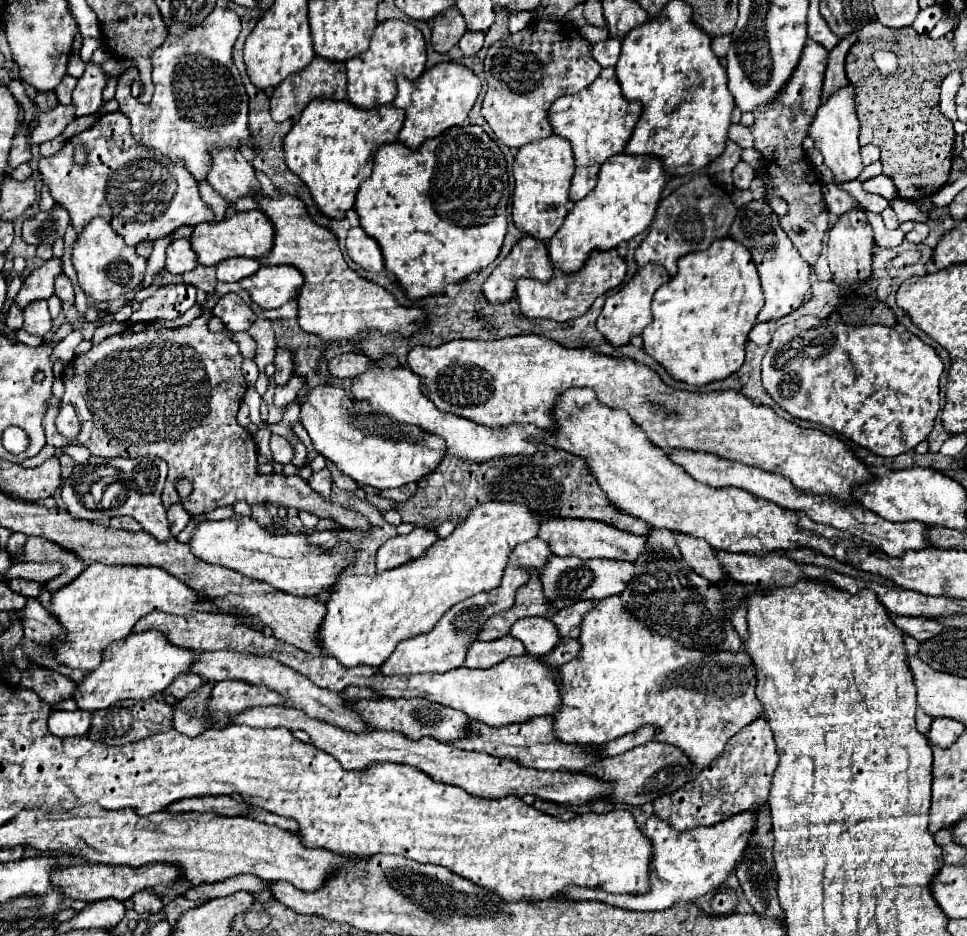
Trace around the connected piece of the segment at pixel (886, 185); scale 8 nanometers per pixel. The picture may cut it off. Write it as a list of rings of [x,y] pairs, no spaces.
[[[875,176],[875,178],[871,178],[871,180],[865,180],[865,182],[863,182],[863,188],[865,188],[865,192],[881,194],[881,196],[887,198],[887,200],[897,194],[895,184],[893,184],[887,176]]]

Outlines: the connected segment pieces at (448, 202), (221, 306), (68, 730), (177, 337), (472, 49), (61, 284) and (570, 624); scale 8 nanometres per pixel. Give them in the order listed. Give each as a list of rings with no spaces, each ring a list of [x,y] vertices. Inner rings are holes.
[[[465,124],[425,140],[417,150],[403,142],[383,144],[375,154],[373,174],[357,192],[355,210],[361,228],[377,238],[385,268],[397,276],[409,298],[423,298],[443,294],[447,284],[465,280],[471,272],[489,266],[497,258],[507,232],[507,198],[509,176],[503,152],[481,126]]]
[[[229,292],[223,298],[219,298],[217,306],[213,308],[213,314],[217,318],[221,318],[225,322],[225,326],[233,332],[237,332],[237,330],[245,332],[251,326],[251,322],[255,320],[253,310],[235,292]]]
[[[55,710],[55,712],[51,712],[51,718],[49,718],[49,730],[51,730],[51,734],[61,736],[61,738],[63,736],[85,736],[91,722],[93,722],[93,712]]]
[[[209,296],[203,304],[205,316],[195,318],[187,326],[161,328],[153,324],[133,324],[121,334],[105,338],[85,356],[75,356],[63,372],[65,396],[61,400],[61,404],[73,404],[81,420],[81,434],[71,442],[89,448],[93,456],[101,458],[155,456],[165,460],[169,464],[169,476],[163,488],[163,504],[171,506],[171,502],[183,502],[189,514],[207,514],[215,508],[233,506],[243,500],[249,506],[261,502],[277,508],[305,510],[321,518],[333,518],[349,530],[367,530],[369,522],[359,512],[349,512],[339,504],[323,502],[303,478],[275,472],[259,474],[255,440],[237,424],[237,410],[245,394],[245,378],[241,374],[243,356],[239,346],[227,334],[211,334],[207,328],[207,316],[215,302],[217,296]],[[177,480],[189,480],[193,484],[193,492],[183,500],[177,494]]]
[[[465,32],[463,38],[459,40],[459,48],[463,50],[465,56],[475,56],[481,48],[483,48],[483,40],[485,40],[485,32]]]
[[[61,274],[59,280],[55,280],[55,296],[59,296],[63,302],[75,302],[75,288],[73,288],[73,282]]]
[[[579,600],[569,608],[563,608],[555,614],[553,624],[559,628],[561,636],[569,636],[569,638],[579,638],[581,634],[581,622],[585,618],[585,614],[589,610],[593,610],[597,606],[597,600]]]

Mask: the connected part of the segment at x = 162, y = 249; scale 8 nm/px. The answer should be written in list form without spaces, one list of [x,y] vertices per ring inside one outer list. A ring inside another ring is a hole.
[[[171,235],[160,238],[153,242],[153,251],[147,262],[147,272],[145,273],[144,282],[150,284],[154,275],[165,266],[166,249],[173,241]]]

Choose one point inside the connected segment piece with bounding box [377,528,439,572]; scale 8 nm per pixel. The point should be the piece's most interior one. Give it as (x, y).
(402, 549)

